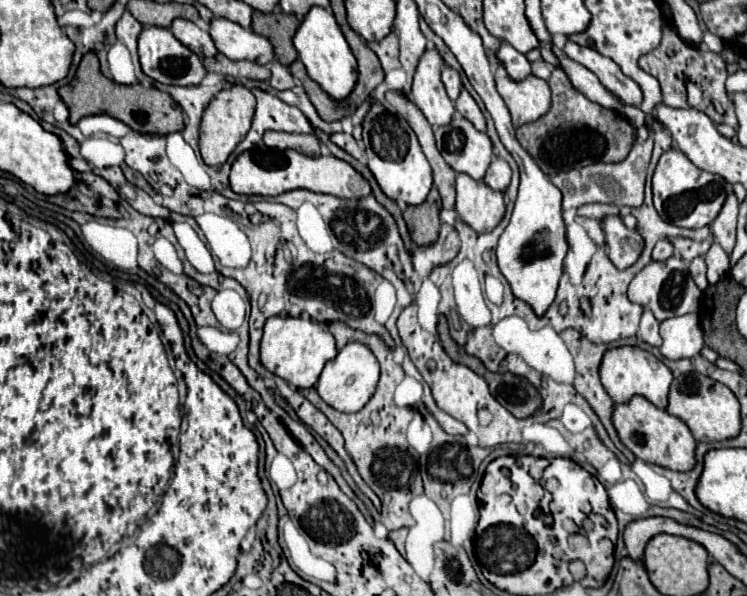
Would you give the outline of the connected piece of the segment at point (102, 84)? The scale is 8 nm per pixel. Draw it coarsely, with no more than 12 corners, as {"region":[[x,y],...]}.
{"region":[[94,51],[60,87],[70,123],[110,113],[130,129],[184,129],[180,105],[158,89],[114,85]]}

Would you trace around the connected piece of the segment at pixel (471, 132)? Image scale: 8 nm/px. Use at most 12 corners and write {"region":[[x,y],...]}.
{"region":[[468,119],[434,127],[438,151],[456,173],[484,177],[492,141]]}

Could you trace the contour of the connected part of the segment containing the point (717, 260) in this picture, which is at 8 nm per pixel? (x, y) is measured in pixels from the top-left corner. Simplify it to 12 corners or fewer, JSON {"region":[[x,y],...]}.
{"region":[[714,243],[706,255],[708,281],[716,285],[730,271],[730,259]]}

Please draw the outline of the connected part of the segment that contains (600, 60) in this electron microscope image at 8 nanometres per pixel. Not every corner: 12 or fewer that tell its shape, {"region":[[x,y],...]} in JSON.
{"region":[[566,41],[568,59],[590,69],[622,103],[642,103],[638,83],[612,59]]}

